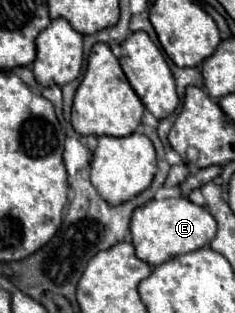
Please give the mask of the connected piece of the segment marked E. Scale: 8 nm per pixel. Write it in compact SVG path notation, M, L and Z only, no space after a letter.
M187 197L151 199L131 215L131 237L137 257L149 265L161 265L177 255L205 247L217 233L217 221L205 207L191 203Z

